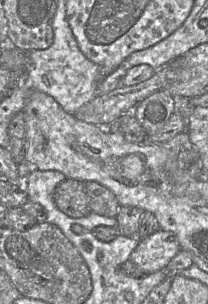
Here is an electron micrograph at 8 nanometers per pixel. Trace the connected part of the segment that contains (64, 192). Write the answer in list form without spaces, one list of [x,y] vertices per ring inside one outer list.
[[[67,178],[54,190],[55,205],[71,218],[82,218],[91,213],[84,184],[79,180]]]

